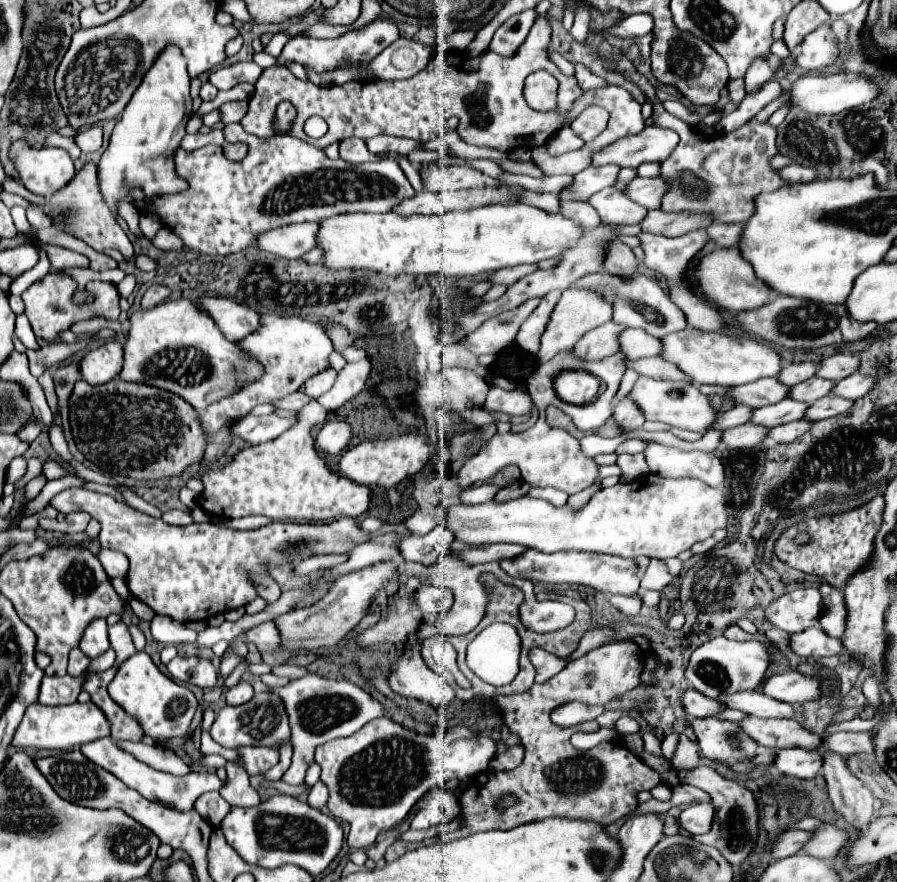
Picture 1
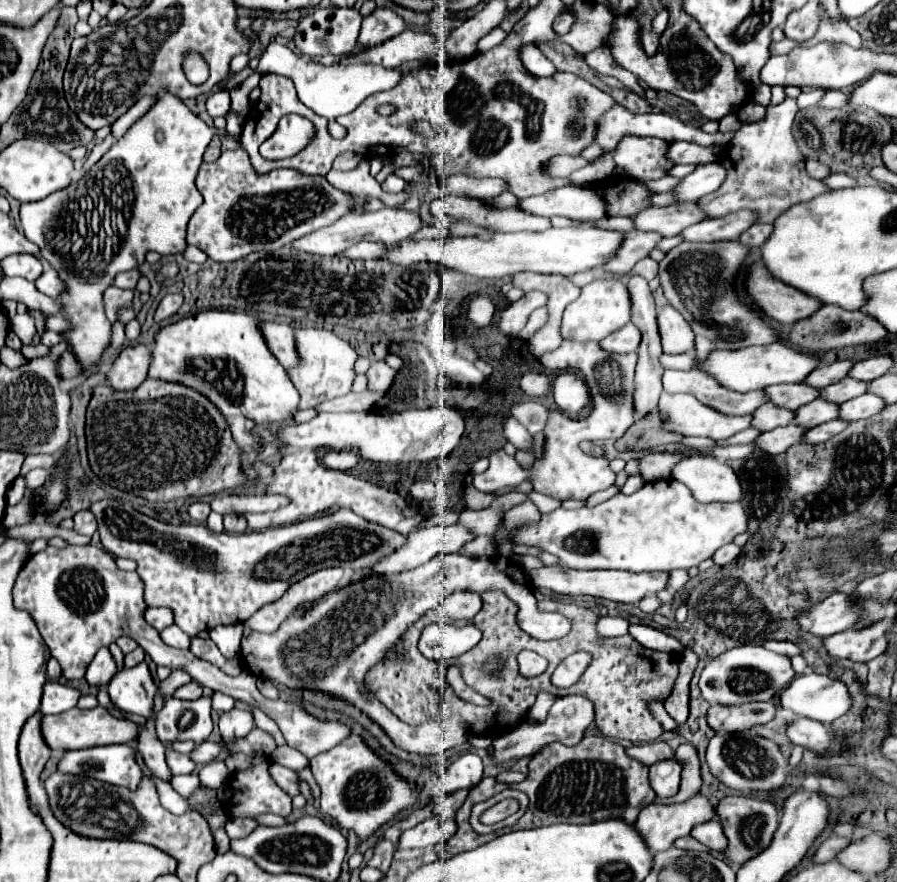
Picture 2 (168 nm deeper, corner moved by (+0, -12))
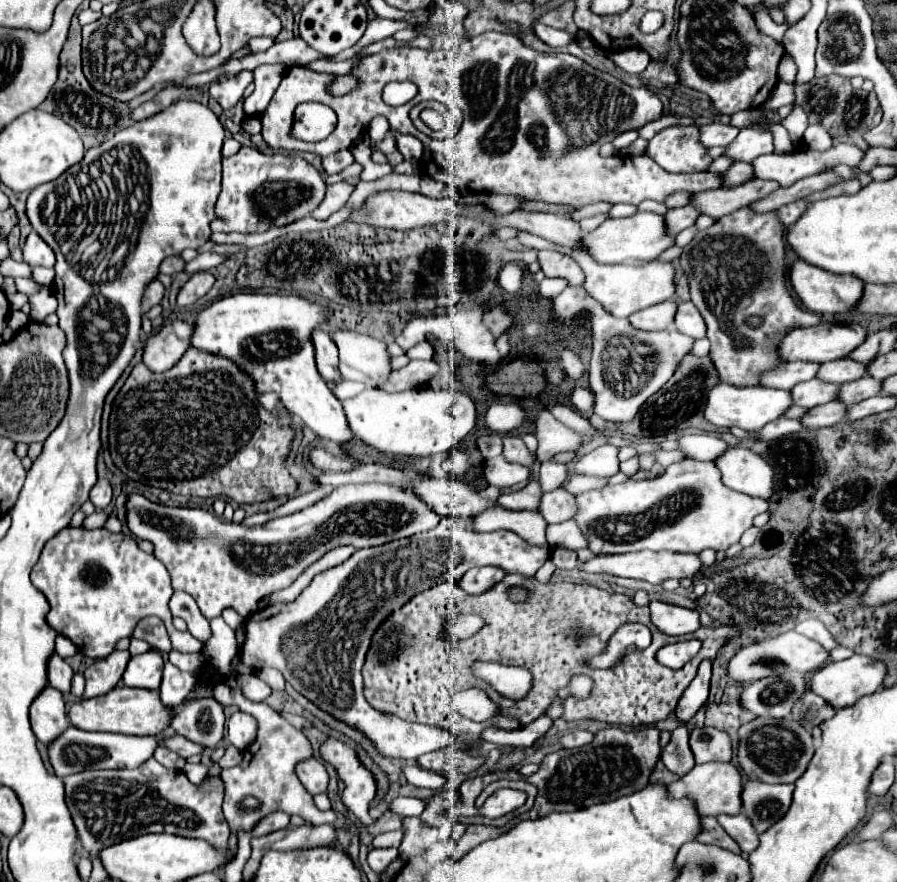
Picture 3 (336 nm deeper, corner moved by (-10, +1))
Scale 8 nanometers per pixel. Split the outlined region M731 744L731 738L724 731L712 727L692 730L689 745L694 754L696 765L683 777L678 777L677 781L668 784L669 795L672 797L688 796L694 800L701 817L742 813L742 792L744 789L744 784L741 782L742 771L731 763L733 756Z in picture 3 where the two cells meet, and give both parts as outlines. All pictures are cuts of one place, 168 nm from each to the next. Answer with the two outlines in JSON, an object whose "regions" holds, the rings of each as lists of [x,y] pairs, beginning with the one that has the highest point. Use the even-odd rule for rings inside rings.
{"regions":[[[[712,727],[695,728],[690,733],[689,745],[696,764],[731,761],[731,744],[727,733]]],[[[731,761],[696,764],[683,777],[678,777],[677,781],[668,784],[668,792],[672,797],[688,796],[694,800],[701,817],[716,817],[719,814],[737,815],[742,813],[744,784],[741,782],[741,777],[742,771],[738,766],[734,766]]]]}

